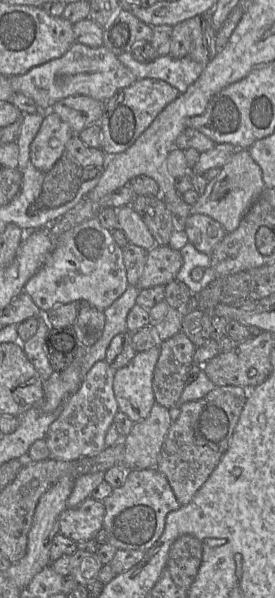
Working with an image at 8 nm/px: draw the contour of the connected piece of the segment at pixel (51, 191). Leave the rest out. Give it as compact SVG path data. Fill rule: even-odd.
M66 150L53 167L43 172L43 189L41 203L52 206L47 217L53 220L59 219L61 213L75 204L75 196L82 183L83 168ZM74 198L74 199L73 199ZM73 199L72 201L70 201ZM70 201L65 205L61 205Z

